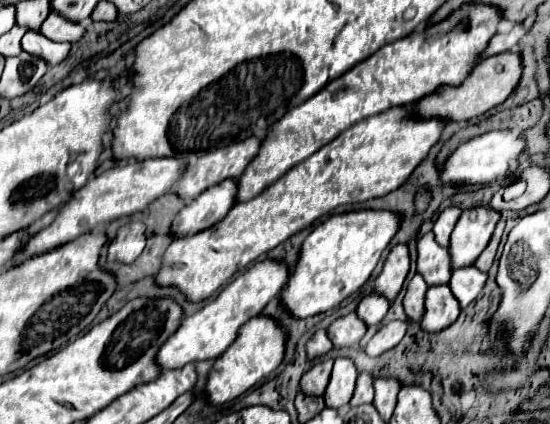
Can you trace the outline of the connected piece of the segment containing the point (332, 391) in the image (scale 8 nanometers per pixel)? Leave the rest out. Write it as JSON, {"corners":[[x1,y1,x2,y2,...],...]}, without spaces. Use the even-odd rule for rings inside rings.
{"corners":[[337,358,333,364,329,386,323,394,325,404,329,408,347,406,351,396,353,396,353,390,355,390,355,380,357,380,355,364,349,358]]}

